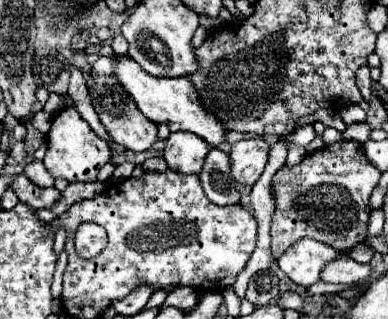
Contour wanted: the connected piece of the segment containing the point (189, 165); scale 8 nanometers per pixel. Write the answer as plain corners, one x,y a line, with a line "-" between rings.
170,133
164,147
164,159
170,169
180,173
196,173
202,169
202,159
210,145
194,133

